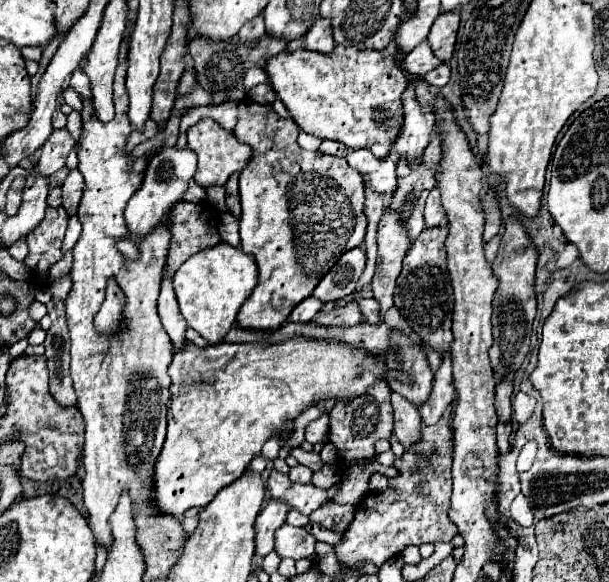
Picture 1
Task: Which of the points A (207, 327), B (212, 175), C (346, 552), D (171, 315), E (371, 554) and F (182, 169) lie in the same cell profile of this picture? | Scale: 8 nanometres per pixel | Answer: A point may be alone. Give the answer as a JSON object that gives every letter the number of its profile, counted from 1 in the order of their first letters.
{"A":1,"B":2,"C":3,"D":4,"E":3,"F":5}

